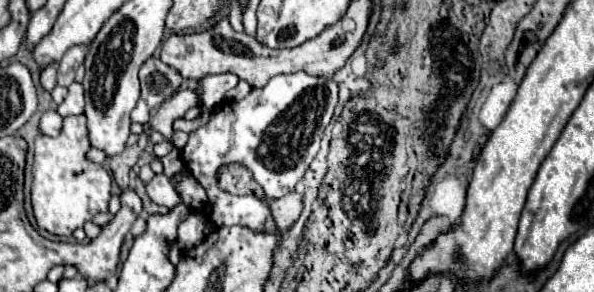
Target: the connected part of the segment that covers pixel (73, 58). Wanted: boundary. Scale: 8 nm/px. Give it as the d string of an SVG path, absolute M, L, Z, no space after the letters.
M78 45L76 49L68 49L68 53L62 57L62 61L58 65L58 85L70 85L74 81L76 67L80 63L84 63L86 51L88 51L88 47L84 47L84 45Z

